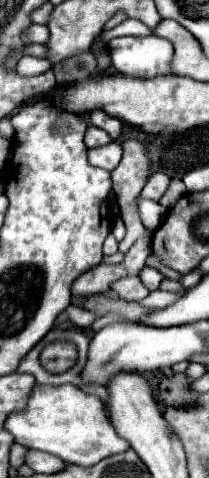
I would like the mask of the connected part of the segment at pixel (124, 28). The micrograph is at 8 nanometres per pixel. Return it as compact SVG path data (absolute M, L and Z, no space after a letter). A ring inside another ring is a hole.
M126 19L126 21L122 21L120 25L116 25L110 31L102 31L102 39L110 41L110 39L122 37L122 35L150 35L150 33L152 31L144 23L140 23L138 19Z

